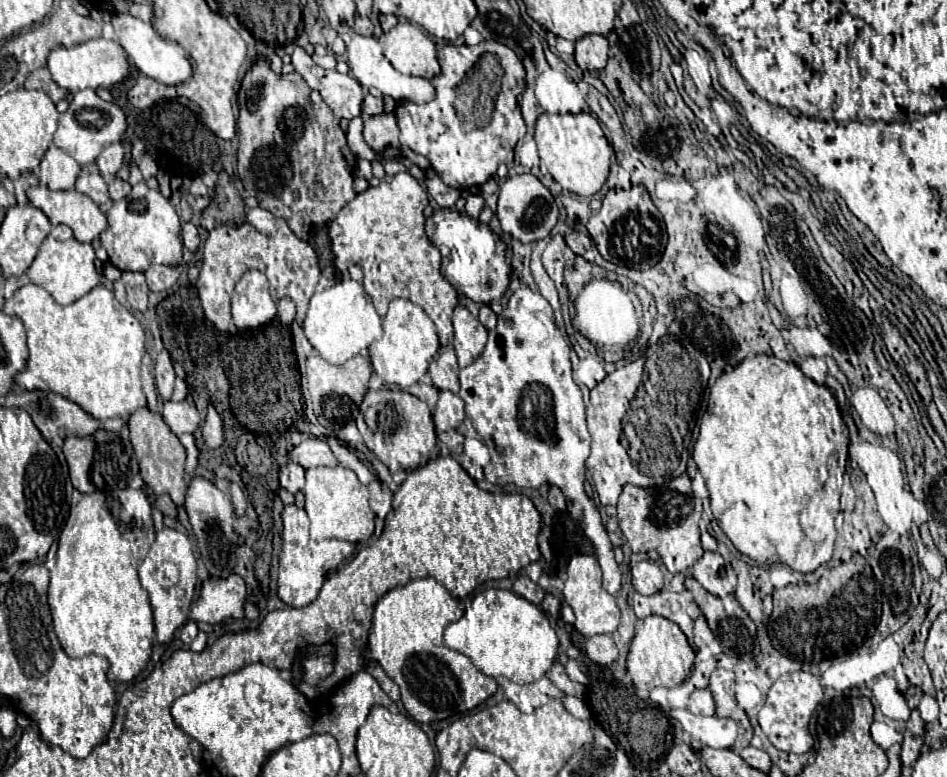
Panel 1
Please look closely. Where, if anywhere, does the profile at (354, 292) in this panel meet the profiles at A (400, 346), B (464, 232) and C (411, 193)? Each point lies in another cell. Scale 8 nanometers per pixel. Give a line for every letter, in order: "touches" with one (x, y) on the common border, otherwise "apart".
A: touches (373, 341)
B: apart
C: touches (373, 305)

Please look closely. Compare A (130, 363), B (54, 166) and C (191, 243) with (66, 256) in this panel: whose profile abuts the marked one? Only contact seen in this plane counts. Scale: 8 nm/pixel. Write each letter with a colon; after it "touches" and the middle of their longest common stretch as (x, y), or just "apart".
A: touches (55, 299)
B: apart
C: apart

